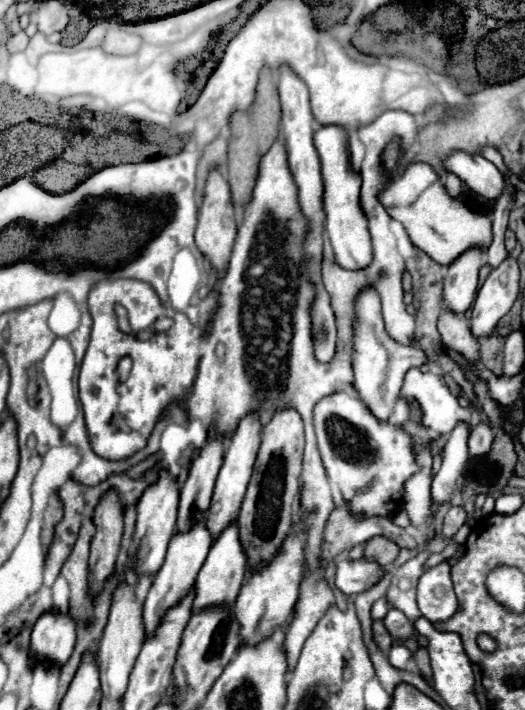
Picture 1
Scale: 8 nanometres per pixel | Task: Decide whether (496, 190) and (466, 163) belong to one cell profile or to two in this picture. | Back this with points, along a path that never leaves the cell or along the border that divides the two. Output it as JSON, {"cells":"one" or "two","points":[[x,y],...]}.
{"cells":"one","points":[[479,181]]}

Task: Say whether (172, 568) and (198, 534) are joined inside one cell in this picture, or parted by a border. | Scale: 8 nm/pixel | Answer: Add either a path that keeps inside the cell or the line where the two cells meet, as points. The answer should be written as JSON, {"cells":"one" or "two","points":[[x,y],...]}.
{"cells":"one","points":[[184,551]]}

